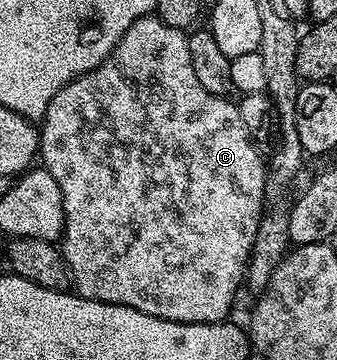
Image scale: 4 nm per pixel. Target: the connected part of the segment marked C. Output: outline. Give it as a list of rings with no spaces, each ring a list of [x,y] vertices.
[[[157,16],[136,20],[124,36],[112,48],[103,62],[79,78],[74,78],[46,106],[46,115],[40,120],[40,162],[60,184],[64,196],[64,232],[60,249],[70,269],[70,281],[80,298],[91,298],[117,306],[136,308],[148,316],[156,316],[173,322],[208,324],[224,322],[231,317],[234,297],[244,286],[246,264],[250,261],[250,249],[256,240],[262,211],[267,205],[268,166],[264,154],[257,150],[255,139],[250,137],[244,120],[240,120],[237,105],[229,97],[221,98],[204,88],[196,80],[192,69],[192,56],[188,52],[188,37],[183,31],[164,24]]]

